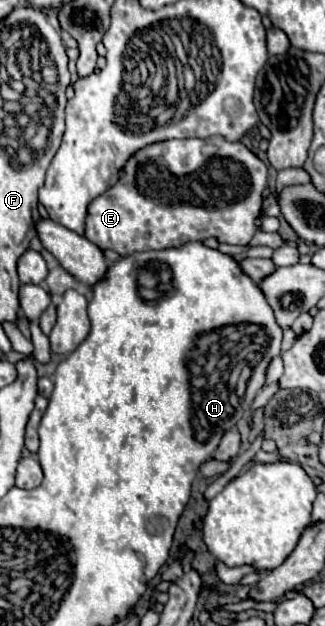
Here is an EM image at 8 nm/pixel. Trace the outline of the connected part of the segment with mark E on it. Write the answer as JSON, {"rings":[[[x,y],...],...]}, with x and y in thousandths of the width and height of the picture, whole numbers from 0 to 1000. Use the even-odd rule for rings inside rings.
{"rings":[[[655,219],[643,225],[625,222],[526,222],[508,228],[477,228],[458,232],[446,238],[434,238],[428,244],[415,244],[391,264],[385,264],[385,280],[378,286],[348,296],[335,305],[323,305],[317,312],[305,312],[298,318],[280,321],[274,327],[274,343],[268,343],[268,363],[262,363],[262,379],[292,388],[305,398],[342,398],[366,407],[397,407],[409,401],[465,401],[465,398],[520,398],[520,395],[557,395],[582,385],[631,385],[637,379],[668,379],[680,388],[711,388],[711,391],[754,391],[778,382],[785,369],[791,369],[791,343],[803,337],[803,321],[809,321],[809,302],[822,299],[822,267],[815,260],[778,248],[748,228],[723,225],[705,228],[680,219]]]}

